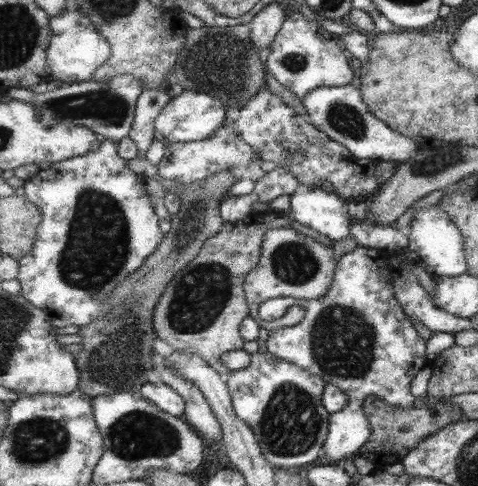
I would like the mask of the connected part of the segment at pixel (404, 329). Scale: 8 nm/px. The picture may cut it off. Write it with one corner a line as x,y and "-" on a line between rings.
359,245
355,250
347,252
341,260
338,261
339,266
335,272
333,286
331,290
321,296
320,298
315,298
315,300
303,299
303,308
305,308
305,318
303,322
299,322
291,327
281,328
281,330
271,330
269,331
269,336
266,340
265,345
269,352
279,356
281,359
291,361
295,365
299,365
300,368
307,370
308,372
315,373
316,376
321,376
328,384
335,384
339,386
346,394
350,397
350,404
342,411
336,414
330,414
330,432
328,433
328,438
326,439
326,444
323,448
323,458
327,460
330,464
340,464
346,460
347,456
359,455
359,450
367,444
369,438
371,438
371,424
369,424
369,419
367,419
366,413
364,412
364,406
367,399
379,398
383,400
386,404
391,406
405,408
406,410
411,410
419,405
420,400
415,398
411,394
411,382
413,378
419,374
419,370
429,367
431,361
427,358
427,340
419,336
417,328
413,326
413,322
409,319
409,315
403,311
403,305
399,303
397,295
395,295
395,287
393,283
387,276
385,276
385,270
389,266
389,261
387,261
387,251
382,249
367,248

